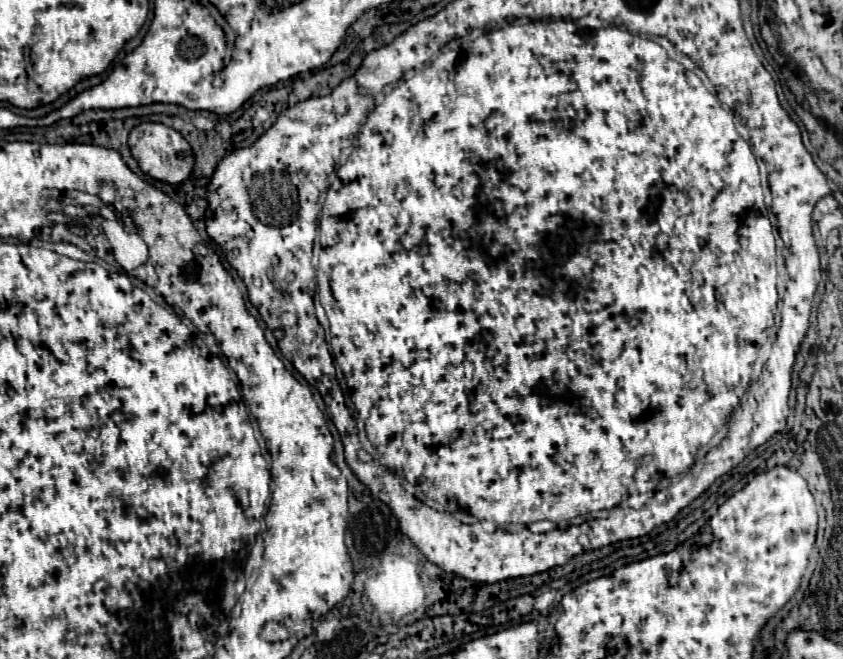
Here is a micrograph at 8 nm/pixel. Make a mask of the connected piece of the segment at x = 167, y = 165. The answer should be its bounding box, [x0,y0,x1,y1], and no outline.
[128,122,194,184]

